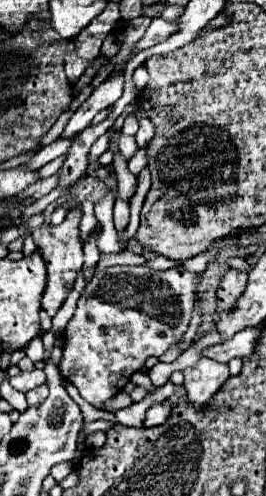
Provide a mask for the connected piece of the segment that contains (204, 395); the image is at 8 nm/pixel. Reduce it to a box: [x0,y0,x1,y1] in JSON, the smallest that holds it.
[185,358,231,406]

